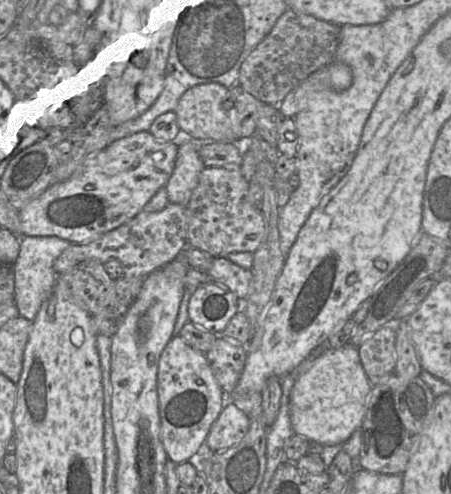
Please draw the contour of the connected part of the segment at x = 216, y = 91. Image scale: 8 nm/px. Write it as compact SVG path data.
M218 82L201 83L189 87L179 97L174 109L177 124L187 127L194 133L238 141L237 110L230 97L230 90Z

